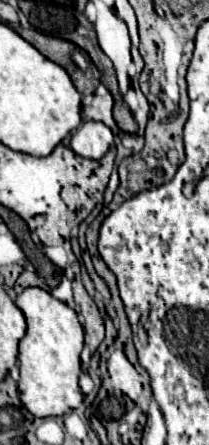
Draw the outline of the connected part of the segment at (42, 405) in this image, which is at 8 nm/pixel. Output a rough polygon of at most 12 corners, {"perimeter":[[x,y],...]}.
{"perimeter":[[42,288],[16,306],[28,324],[18,390],[36,418],[62,416],[78,386],[84,332]]}

